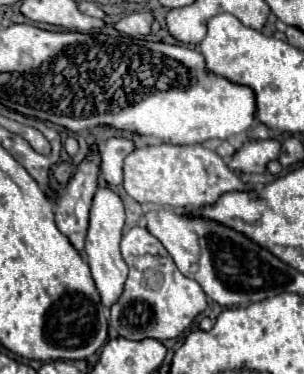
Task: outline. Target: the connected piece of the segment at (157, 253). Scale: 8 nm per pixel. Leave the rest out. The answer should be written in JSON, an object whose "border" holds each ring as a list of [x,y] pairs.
{"border":[[[132,227],[122,237],[120,249],[130,267],[130,275],[124,293],[110,309],[110,329],[136,341],[144,337],[154,337],[158,341],[178,337],[208,305],[202,287],[178,271],[164,245],[144,227]]]}

